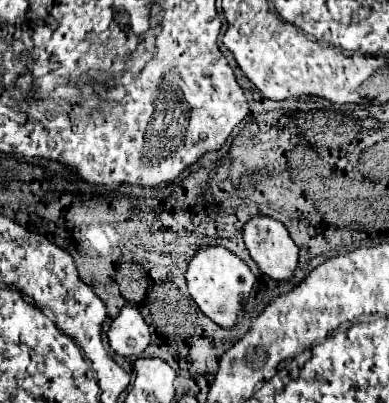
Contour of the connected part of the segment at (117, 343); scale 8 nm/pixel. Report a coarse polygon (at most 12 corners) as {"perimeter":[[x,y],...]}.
{"perimeter":[[122,307],[110,325],[110,347],[136,357],[150,329],[136,307]]}

